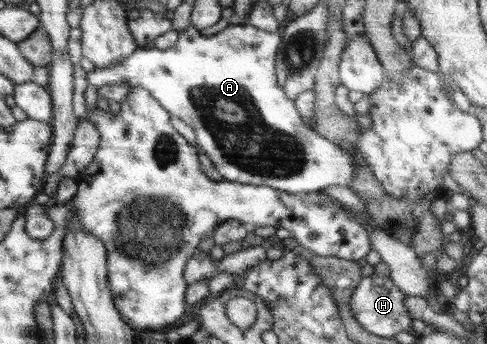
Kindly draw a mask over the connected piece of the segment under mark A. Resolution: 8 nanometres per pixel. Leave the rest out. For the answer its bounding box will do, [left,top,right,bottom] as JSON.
[87,22,355,193]

